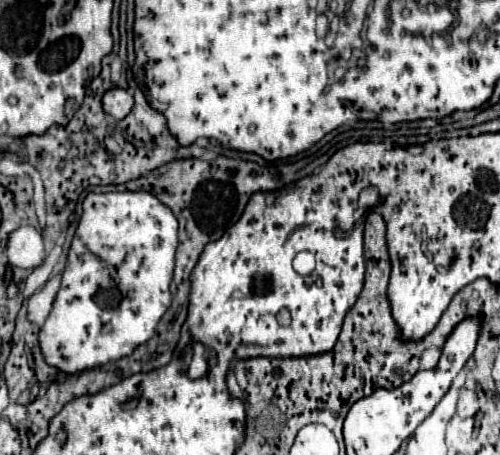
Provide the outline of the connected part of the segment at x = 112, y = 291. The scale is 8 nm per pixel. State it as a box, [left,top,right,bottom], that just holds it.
[40,192,178,374]

